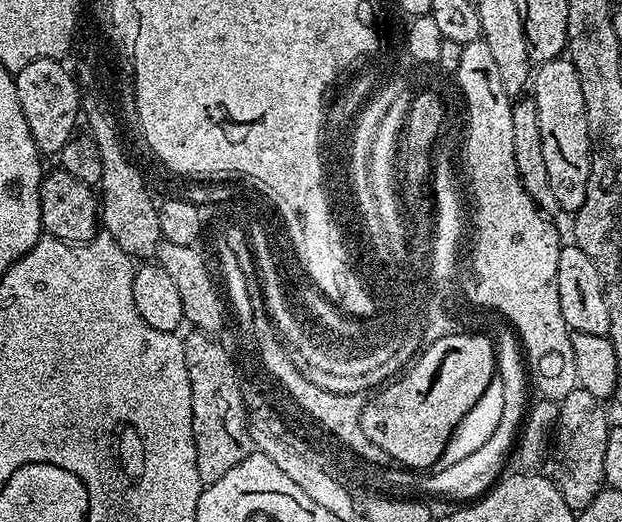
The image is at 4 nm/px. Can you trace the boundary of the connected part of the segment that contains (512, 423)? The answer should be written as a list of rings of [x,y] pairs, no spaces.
[[[511,344],[506,348],[505,356],[496,356],[496,358],[497,364],[505,364],[503,418],[500,419],[499,426],[496,427],[494,434],[487,442],[484,442],[483,446],[479,447],[479,450],[472,451],[467,458],[460,459],[455,466],[450,466],[447,470],[438,473],[429,472],[430,476],[433,477],[433,488],[437,488],[434,497],[445,498],[450,496],[453,500],[461,500],[457,502],[472,502],[484,496],[493,487],[498,477],[502,475],[501,463],[504,460],[506,463],[507,457],[518,439],[519,429],[526,418],[525,384],[527,388],[527,376],[524,365],[521,363],[523,352],[520,347]]]

